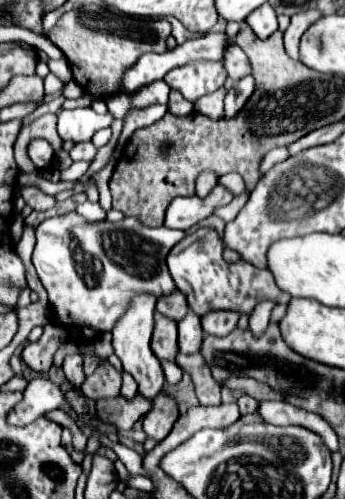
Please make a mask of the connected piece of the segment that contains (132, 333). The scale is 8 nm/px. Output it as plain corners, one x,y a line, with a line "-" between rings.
137,295
131,301
127,313
119,319
119,323
113,329
113,349
115,349
115,355
121,359
123,371
133,375
133,379
139,385
137,393
141,397
145,397
145,399
155,399
159,395
159,391
163,389
163,385
165,385
165,375
163,375
161,363
155,357
155,353
151,351
151,347
149,347
151,333
153,333
155,303
157,303
157,299
153,295

